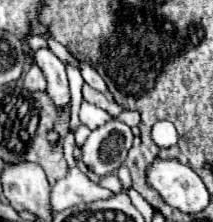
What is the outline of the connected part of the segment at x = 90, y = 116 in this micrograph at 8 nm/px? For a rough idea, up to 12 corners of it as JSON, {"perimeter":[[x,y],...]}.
{"perimeter":[[84,102],[80,122],[90,130],[104,126],[112,116],[94,104]]}

